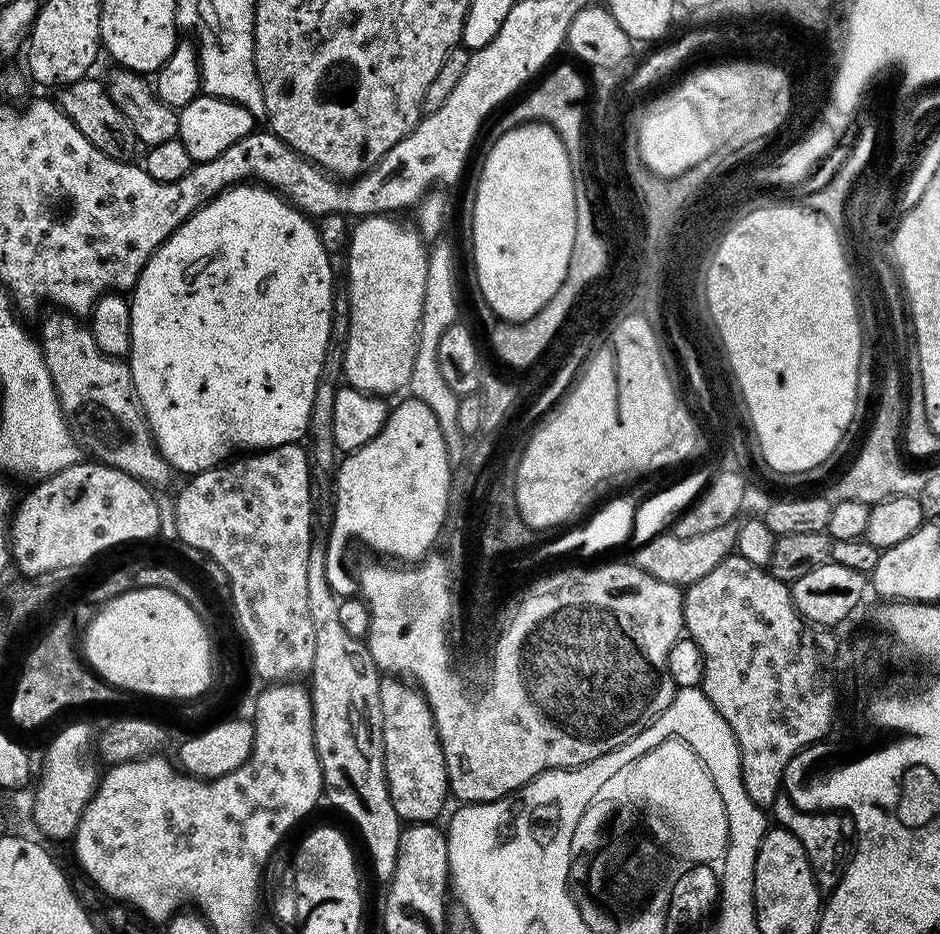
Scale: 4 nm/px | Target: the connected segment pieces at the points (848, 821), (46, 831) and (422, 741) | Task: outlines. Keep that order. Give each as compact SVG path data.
M780 794L770 807L771 815L776 815L775 823L794 834L809 859L810 870L813 872L814 882L821 893L831 894L840 885L844 871L848 869L848 861L852 859L854 841L856 838L856 824L852 817L840 810L832 812L807 812L807 807L801 806L790 797Z
M68 724L49 742L48 753L44 756L44 769L38 772L40 785L36 788L36 801L32 804L32 820L37 830L45 836L45 841L68 842L75 836L78 822L95 794L98 783L98 760L93 754L94 731L88 724Z
M400 678L381 679L380 729L390 801L401 821L414 824L435 821L444 803L450 800L450 793L442 746L424 693Z

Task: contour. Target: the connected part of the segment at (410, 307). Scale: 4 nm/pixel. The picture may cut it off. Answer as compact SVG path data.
M381 214L379 216L365 216L355 221L354 227L350 232L350 239L346 249L348 256L348 289L346 295L348 298L348 322L346 331L348 331L348 341L344 344L344 364L342 363L342 376L346 381L347 387L357 388L363 392L368 392L372 396L381 398L391 397L391 392L396 392L399 388L402 390L409 387L411 371L414 370L416 341L419 334L420 319L422 318L423 295L426 291L426 274L429 249L426 247L425 237L421 236L419 231L411 223L403 224L396 220L395 215Z

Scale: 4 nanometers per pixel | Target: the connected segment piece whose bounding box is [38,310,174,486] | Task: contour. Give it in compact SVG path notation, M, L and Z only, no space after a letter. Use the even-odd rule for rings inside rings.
M53 311L53 316L44 320L38 331L38 343L44 352L44 361L50 370L50 378L54 382L56 397L64 415L64 421L72 432L72 437L85 453L88 452L93 461L108 464L111 468L130 474L143 484L157 486L168 484L174 477L174 469L164 461L164 455L156 449L156 439L152 436L152 427L144 416L140 399L136 396L136 387L131 367L123 359L102 354L98 350L98 342L94 342L92 329L87 323L63 311Z

